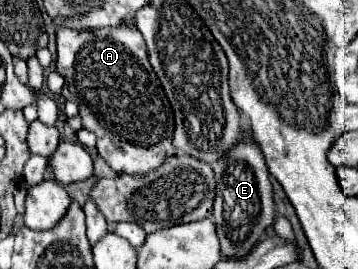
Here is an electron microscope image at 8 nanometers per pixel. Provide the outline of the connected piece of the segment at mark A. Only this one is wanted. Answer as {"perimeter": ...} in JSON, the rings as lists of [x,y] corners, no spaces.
{"perimeter":[[[124,22],[116,28],[96,28],[96,30],[70,30],[58,28],[58,58],[56,72],[64,78],[62,96],[72,100],[80,108],[82,128],[90,130],[98,138],[98,154],[108,162],[108,166],[118,174],[146,174],[162,166],[170,156],[176,154],[172,146],[174,138],[174,112],[166,94],[160,86],[158,76],[154,74],[146,44],[142,34],[132,22]]]}

